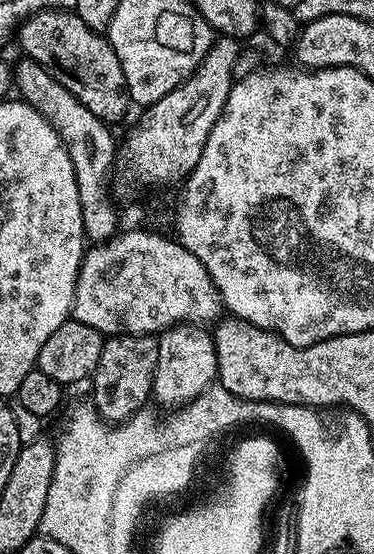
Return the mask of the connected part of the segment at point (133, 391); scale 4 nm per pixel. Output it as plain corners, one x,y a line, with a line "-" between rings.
112,335
103,342
100,361
92,376
92,406
109,424
123,424
147,406
156,373
157,345
158,340
152,335

